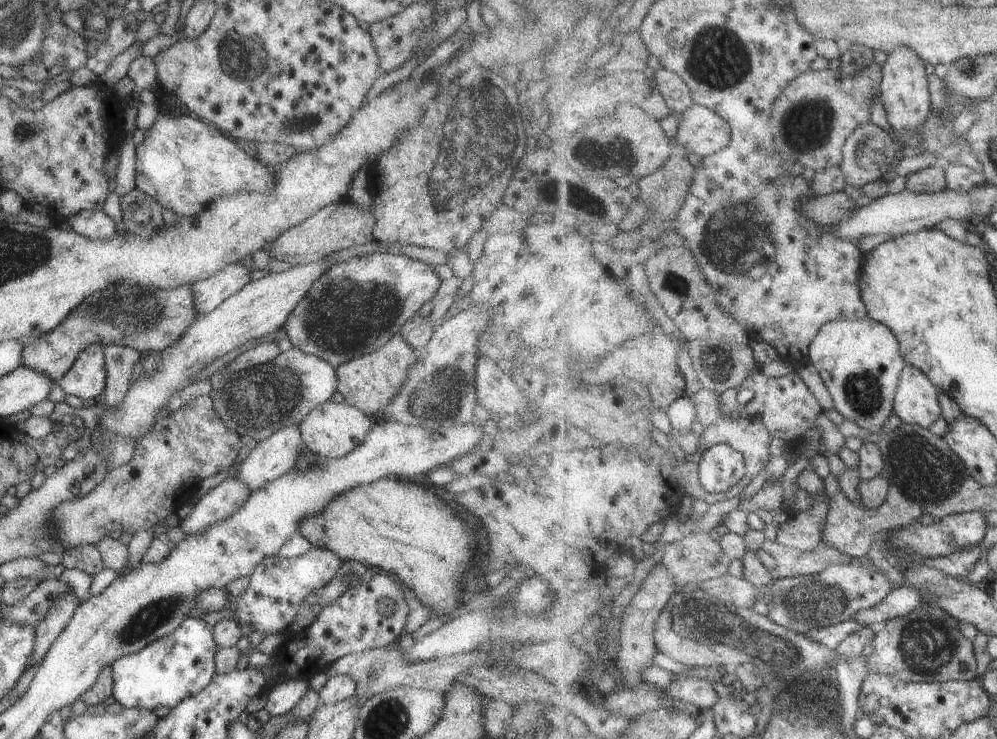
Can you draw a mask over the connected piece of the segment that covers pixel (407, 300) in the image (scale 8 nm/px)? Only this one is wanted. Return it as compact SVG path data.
M373 253L356 257L348 255L341 263L336 263L323 272L310 287L310 290L295 304L282 328L294 347L306 354L327 360L333 367L353 358L374 352L384 346L404 326L404 323L417 313L417 310L433 300L443 281L433 266L413 260L406 255Z

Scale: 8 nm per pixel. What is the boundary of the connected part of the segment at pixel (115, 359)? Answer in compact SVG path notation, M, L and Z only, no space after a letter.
M108 345L103 347L107 372L106 386L103 390L108 407L119 407L130 388L132 368L141 360L141 353L130 347Z

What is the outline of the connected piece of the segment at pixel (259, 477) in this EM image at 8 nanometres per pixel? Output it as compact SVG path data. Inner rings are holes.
M299 424L282 427L264 440L241 462L236 474L248 486L249 491L257 491L263 484L285 475L294 468L298 457L308 450L303 441Z

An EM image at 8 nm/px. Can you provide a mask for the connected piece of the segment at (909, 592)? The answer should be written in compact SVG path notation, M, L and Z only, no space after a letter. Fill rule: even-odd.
M901 586L895 588L877 607L860 611L852 620L864 626L888 622L914 612L926 602L918 589Z

